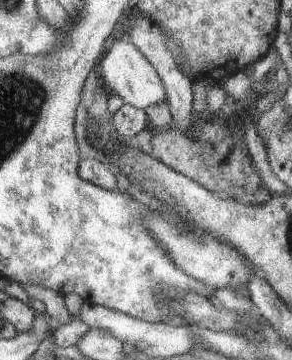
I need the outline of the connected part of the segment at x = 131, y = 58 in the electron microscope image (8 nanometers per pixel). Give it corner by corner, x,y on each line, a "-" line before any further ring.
115,40
109,47
109,53
100,60
99,74
102,76
103,86
111,93
123,99
125,104
143,110
147,107
157,107
159,103
167,102
167,91
155,67
130,43

